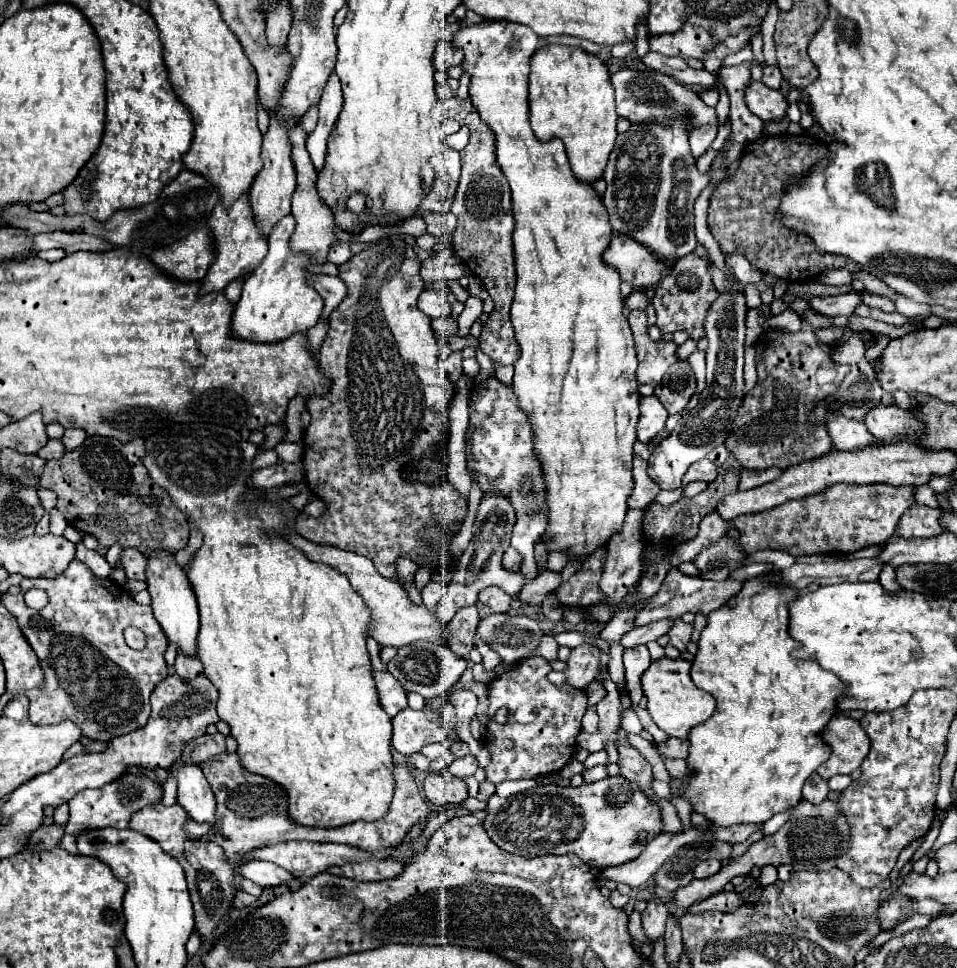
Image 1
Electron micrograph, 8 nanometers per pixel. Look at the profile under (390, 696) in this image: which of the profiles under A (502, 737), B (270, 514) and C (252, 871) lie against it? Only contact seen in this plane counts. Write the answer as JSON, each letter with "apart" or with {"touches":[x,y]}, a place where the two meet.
{"A":"apart","B":{"touches":[378,697]},"C":"apart"}

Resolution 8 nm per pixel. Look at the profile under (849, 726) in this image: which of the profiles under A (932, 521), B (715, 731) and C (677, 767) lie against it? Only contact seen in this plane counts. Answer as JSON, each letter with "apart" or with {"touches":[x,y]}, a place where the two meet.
{"A":"apart","B":{"touches":[825,742]},"C":"apart"}

